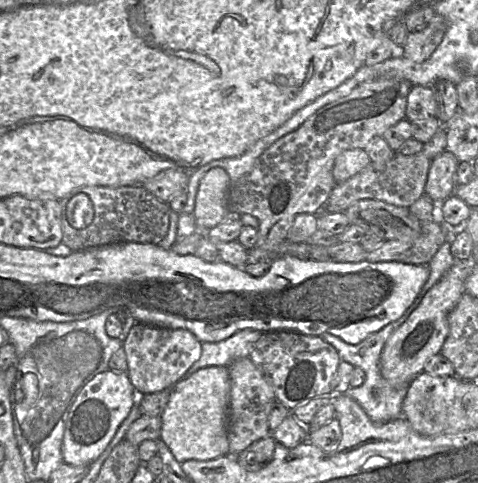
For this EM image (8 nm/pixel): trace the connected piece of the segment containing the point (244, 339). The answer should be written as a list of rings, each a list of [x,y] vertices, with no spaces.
[[[245,330],[221,342],[202,343],[202,353],[199,360],[190,367],[181,380],[188,378],[200,369],[212,366],[228,367],[237,359],[249,357],[253,345],[262,334],[259,331]]]

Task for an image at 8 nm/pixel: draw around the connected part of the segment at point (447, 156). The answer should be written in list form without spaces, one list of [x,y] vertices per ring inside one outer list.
[[[446,150],[436,156],[428,171],[425,195],[429,196],[434,202],[444,201],[453,195],[455,173],[459,163],[457,158]]]

